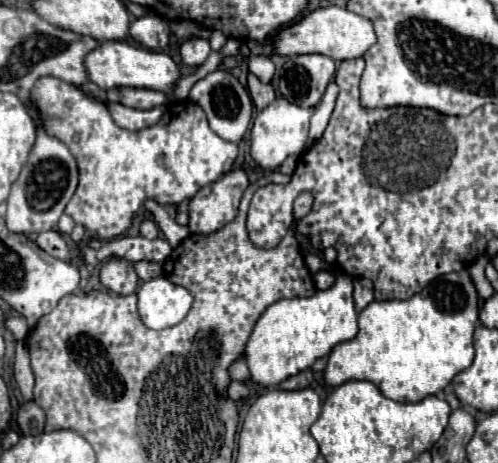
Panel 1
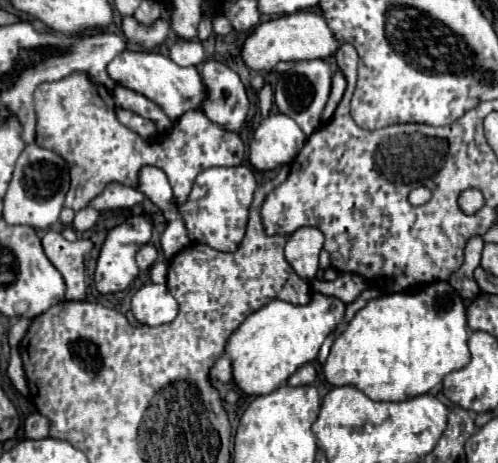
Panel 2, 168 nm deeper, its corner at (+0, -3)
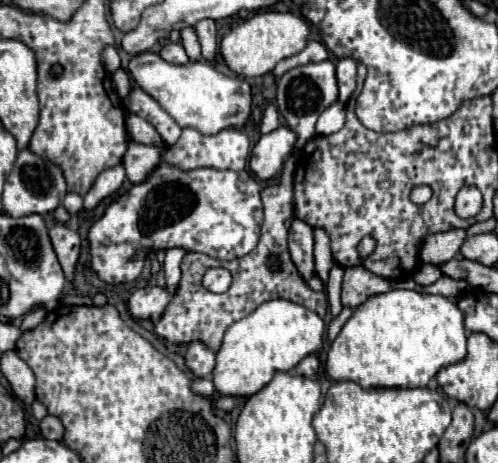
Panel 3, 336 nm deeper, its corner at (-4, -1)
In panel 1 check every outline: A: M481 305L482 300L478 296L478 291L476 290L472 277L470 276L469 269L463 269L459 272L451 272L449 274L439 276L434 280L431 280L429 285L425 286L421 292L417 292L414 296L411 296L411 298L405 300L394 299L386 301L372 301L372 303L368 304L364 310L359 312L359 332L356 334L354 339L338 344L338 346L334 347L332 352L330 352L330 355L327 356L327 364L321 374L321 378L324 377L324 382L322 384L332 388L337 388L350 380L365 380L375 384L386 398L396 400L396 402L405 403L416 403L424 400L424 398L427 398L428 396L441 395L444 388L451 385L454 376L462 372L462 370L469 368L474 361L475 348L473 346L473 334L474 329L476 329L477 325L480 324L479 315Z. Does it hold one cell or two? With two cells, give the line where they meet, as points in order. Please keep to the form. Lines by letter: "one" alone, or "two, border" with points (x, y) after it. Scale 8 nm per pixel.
A: one

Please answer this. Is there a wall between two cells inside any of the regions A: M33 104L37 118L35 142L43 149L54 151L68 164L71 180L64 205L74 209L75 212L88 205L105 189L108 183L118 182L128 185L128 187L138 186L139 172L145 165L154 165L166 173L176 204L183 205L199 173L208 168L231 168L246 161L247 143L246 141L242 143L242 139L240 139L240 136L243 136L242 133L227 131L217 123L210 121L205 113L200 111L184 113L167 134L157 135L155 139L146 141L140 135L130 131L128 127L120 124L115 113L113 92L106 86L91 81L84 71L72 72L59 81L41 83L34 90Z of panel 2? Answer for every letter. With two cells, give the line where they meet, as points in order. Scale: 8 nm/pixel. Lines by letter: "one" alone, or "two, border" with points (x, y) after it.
A: one

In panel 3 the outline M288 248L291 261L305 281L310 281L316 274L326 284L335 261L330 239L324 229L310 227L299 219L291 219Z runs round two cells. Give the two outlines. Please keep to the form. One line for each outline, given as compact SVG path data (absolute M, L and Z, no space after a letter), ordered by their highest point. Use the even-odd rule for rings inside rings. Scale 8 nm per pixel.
M291 219L288 237L291 261L307 282L315 275L314 244L314 228L299 219Z
M314 228L314 242L315 274L326 284L335 261L331 252L330 239L324 229Z

